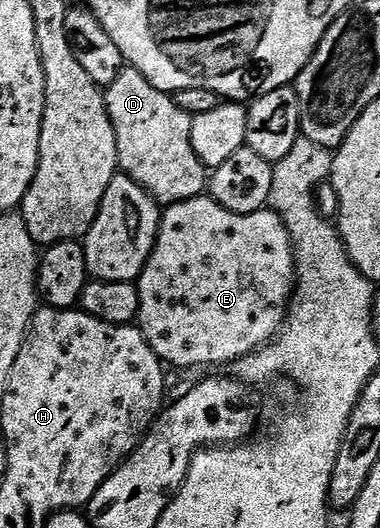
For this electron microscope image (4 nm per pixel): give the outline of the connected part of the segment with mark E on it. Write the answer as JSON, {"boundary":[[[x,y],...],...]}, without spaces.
{"boundary":[[[201,195],[194,199],[186,199],[177,205],[169,205],[163,210],[160,219],[160,230],[154,243],[154,251],[138,278],[136,290],[140,300],[140,316],[138,327],[144,332],[146,343],[158,356],[165,366],[176,371],[184,369],[196,369],[199,365],[228,365],[248,357],[255,353],[257,349],[267,345],[273,337],[279,333],[284,325],[284,318],[288,316],[288,306],[292,300],[292,294],[296,287],[296,252],[292,249],[292,240],[282,223],[282,219],[277,213],[273,213],[271,208],[259,209],[256,213],[235,213],[226,211],[210,195]]]}

